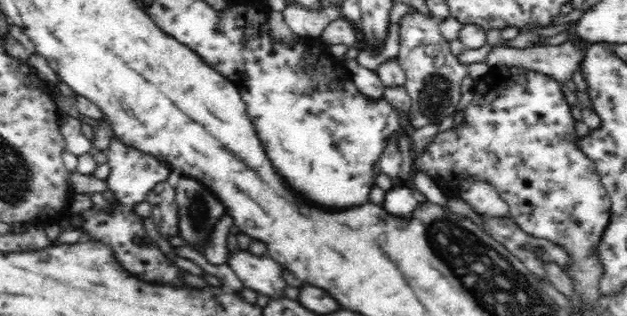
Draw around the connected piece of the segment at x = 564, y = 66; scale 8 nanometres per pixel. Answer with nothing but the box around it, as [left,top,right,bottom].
[485,41,584,83]

